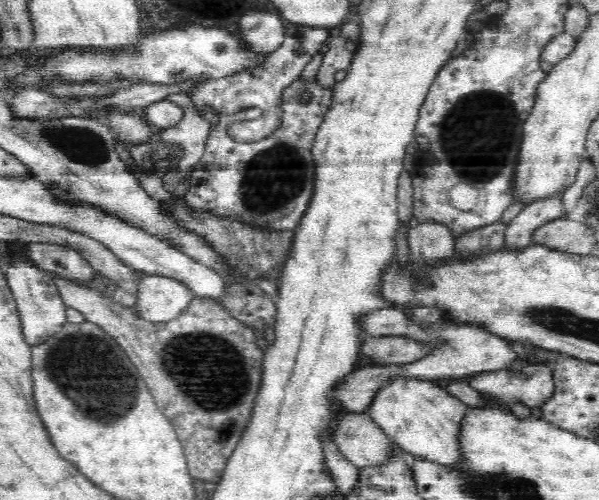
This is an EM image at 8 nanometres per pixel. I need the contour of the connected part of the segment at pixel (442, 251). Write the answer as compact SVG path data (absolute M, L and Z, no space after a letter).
M419 223L408 230L408 246L421 261L452 257L454 244L453 233L441 223Z

